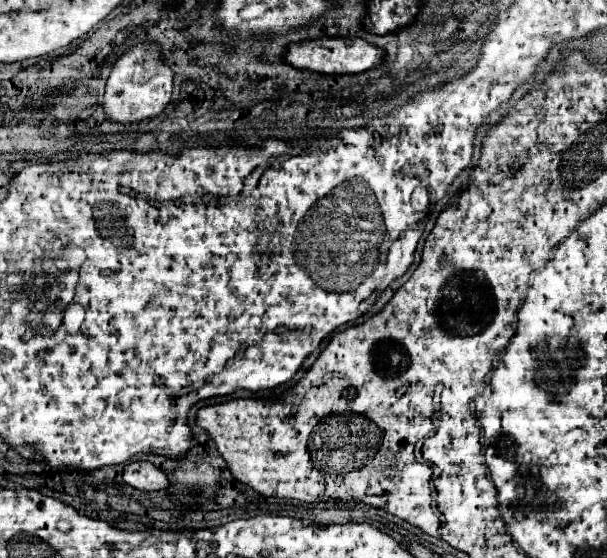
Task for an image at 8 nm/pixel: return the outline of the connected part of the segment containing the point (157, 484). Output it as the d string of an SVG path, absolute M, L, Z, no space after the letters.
M146 460L130 462L124 468L124 482L128 486L132 486L136 490L144 490L144 492L164 490L170 486L166 473Z

